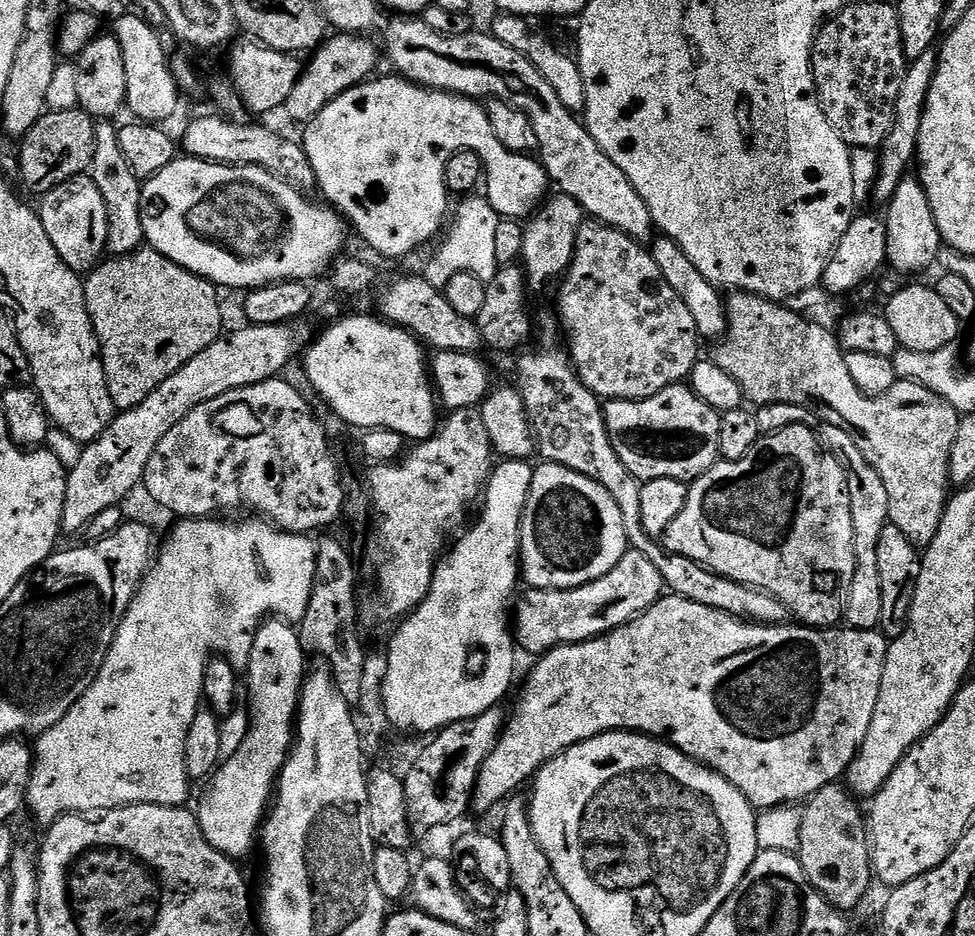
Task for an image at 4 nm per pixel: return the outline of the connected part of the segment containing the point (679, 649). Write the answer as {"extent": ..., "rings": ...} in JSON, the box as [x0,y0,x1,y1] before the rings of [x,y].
{"extent":[471,594,889,812],"rings":[[[665,594],[661,596],[658,603],[650,606],[650,610],[646,610],[638,618],[634,618],[626,626],[615,628],[613,632],[608,632],[604,636],[595,636],[592,640],[587,640],[581,644],[562,644],[558,648],[552,648],[550,651],[543,653],[539,657],[540,660],[532,668],[532,673],[528,676],[528,681],[524,684],[524,693],[520,696],[520,701],[516,704],[516,709],[510,712],[507,717],[504,731],[500,734],[500,741],[494,746],[494,750],[486,758],[486,762],[482,766],[482,770],[478,774],[478,782],[476,789],[472,795],[471,811],[475,812],[488,812],[496,803],[499,805],[501,802],[507,801],[513,794],[521,791],[520,787],[527,785],[529,781],[535,777],[536,773],[540,770],[540,765],[548,763],[553,760],[558,754],[562,754],[568,748],[572,748],[576,744],[586,742],[590,738],[600,736],[604,732],[639,732],[646,736],[657,737],[669,744],[673,744],[682,754],[686,754],[690,759],[698,761],[699,764],[705,764],[708,768],[713,768],[722,778],[726,778],[738,790],[742,790],[742,794],[752,804],[753,808],[757,810],[767,810],[770,808],[778,808],[781,806],[792,806],[797,802],[807,801],[818,790],[822,790],[827,784],[835,784],[847,773],[848,768],[854,762],[854,758],[860,753],[860,747],[868,730],[870,722],[874,716],[874,706],[878,702],[878,690],[882,682],[882,670],[884,669],[884,659],[888,653],[889,641],[880,631],[863,632],[857,628],[849,628],[847,626],[837,626],[835,628],[810,628],[807,626],[795,626],[796,628],[788,628],[789,626],[773,626],[770,624],[754,624],[746,620],[739,620],[730,614],[726,614],[722,610],[710,610],[710,606],[698,606],[698,602],[690,602],[681,596],[673,596]]]}

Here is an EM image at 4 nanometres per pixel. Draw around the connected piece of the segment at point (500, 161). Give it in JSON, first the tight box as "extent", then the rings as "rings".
{"extent":[302,74,550,256],"rings":[[[399,74],[391,75],[384,76],[381,80],[376,80],[377,78],[369,79],[367,82],[355,85],[352,89],[348,89],[340,96],[334,98],[313,120],[306,124],[306,127],[303,129],[305,130],[304,138],[302,138],[306,158],[309,159],[316,175],[315,187],[324,191],[325,197],[323,196],[323,199],[344,217],[345,221],[354,229],[354,232],[354,227],[356,227],[357,234],[374,251],[381,252],[384,256],[408,256],[415,248],[422,247],[427,240],[434,239],[433,241],[435,241],[441,235],[442,229],[446,224],[446,218],[444,222],[444,215],[448,212],[448,199],[450,199],[450,193],[446,186],[446,162],[450,162],[450,158],[456,152],[473,152],[478,154],[478,158],[484,167],[487,183],[496,184],[494,203],[496,213],[503,219],[523,221],[525,218],[531,217],[543,205],[550,192],[548,171],[544,169],[544,165],[539,159],[533,158],[528,154],[511,152],[498,140],[498,135],[494,134],[494,129],[488,117],[488,109],[479,99],[470,96],[454,96],[450,92],[437,92],[434,88],[424,88],[420,84],[414,84]]]}

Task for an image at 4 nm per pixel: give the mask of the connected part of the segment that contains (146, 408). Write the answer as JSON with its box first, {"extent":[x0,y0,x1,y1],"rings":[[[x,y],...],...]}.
{"extent":[62,322,314,533],"rings":[[[304,322],[278,325],[249,323],[245,326],[246,328],[236,328],[233,332],[225,331],[214,343],[206,346],[206,350],[202,350],[202,354],[190,358],[190,362],[186,362],[186,366],[182,366],[182,370],[178,370],[178,374],[170,374],[170,378],[166,378],[166,382],[162,382],[162,386],[158,386],[158,390],[154,390],[154,394],[150,394],[150,398],[146,398],[146,402],[138,402],[138,406],[113,416],[108,429],[75,457],[75,459],[77,458],[76,465],[71,465],[66,486],[66,506],[62,514],[63,531],[65,533],[82,531],[91,520],[98,519],[107,508],[122,503],[135,488],[139,489],[144,479],[146,466],[150,462],[158,442],[162,442],[162,438],[166,438],[166,434],[170,434],[170,430],[174,430],[174,426],[178,426],[178,422],[182,422],[182,418],[186,418],[186,414],[190,414],[190,410],[194,410],[230,390],[238,390],[246,386],[254,386],[258,382],[277,379],[283,373],[280,371],[296,355],[297,359],[314,339],[314,331],[312,332],[311,326],[302,323]]]}

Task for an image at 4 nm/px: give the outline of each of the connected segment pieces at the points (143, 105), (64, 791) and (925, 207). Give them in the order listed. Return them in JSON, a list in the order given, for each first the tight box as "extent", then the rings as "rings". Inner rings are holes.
[{"extent":[114,14,182,122],"rings":[[[125,14],[115,21],[114,35],[122,46],[122,58],[126,62],[128,79],[127,111],[132,111],[137,121],[164,122],[176,112],[182,93],[172,76],[169,53],[164,53],[164,44],[160,41],[161,33],[151,28],[139,14]]]},{"extent":[27,518,316,826],"rings":[[[184,518],[172,528],[172,533],[164,540],[164,545],[159,545],[158,555],[148,570],[128,607],[128,613],[120,621],[116,637],[108,656],[104,659],[102,670],[97,674],[95,682],[70,706],[66,718],[50,730],[40,733],[34,740],[34,755],[32,757],[32,773],[28,783],[27,811],[32,811],[32,816],[43,826],[51,826],[61,816],[73,814],[103,814],[113,808],[125,808],[128,804],[161,804],[171,808],[187,805],[188,771],[186,770],[186,734],[190,734],[190,722],[194,722],[196,713],[201,711],[202,697],[204,695],[204,671],[208,661],[214,654],[219,654],[232,663],[233,668],[244,670],[248,667],[250,650],[254,646],[256,631],[260,625],[269,618],[279,618],[289,622],[299,622],[306,614],[306,606],[310,602],[310,594],[314,586],[316,573],[316,540],[311,535],[303,532],[282,532],[274,524],[269,524],[260,518],[240,520],[237,524],[227,524],[224,518]]]},{"extent":[883,174,942,272],"rings":[[[909,174],[898,182],[898,190],[894,190],[894,198],[886,205],[888,216],[883,217],[886,226],[887,263],[893,264],[900,272],[920,272],[931,264],[937,263],[942,241],[938,222],[934,222],[934,210],[930,210],[930,202],[926,198],[926,190],[915,175]]]}]

